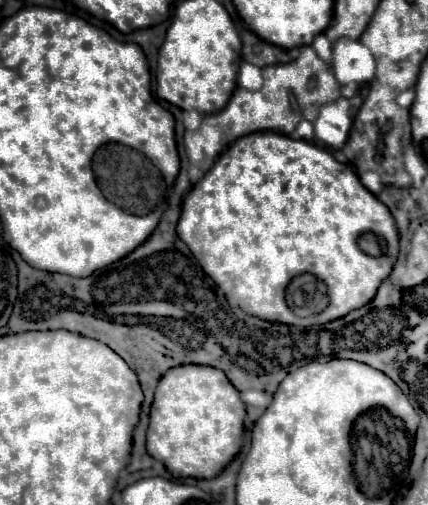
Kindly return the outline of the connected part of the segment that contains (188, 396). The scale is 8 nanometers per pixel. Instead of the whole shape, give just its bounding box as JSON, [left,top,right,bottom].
[147,366,245,478]

